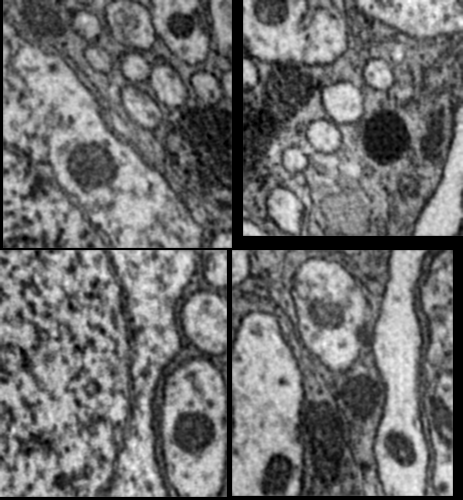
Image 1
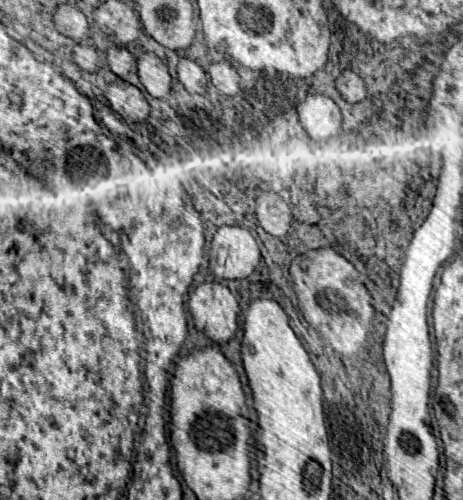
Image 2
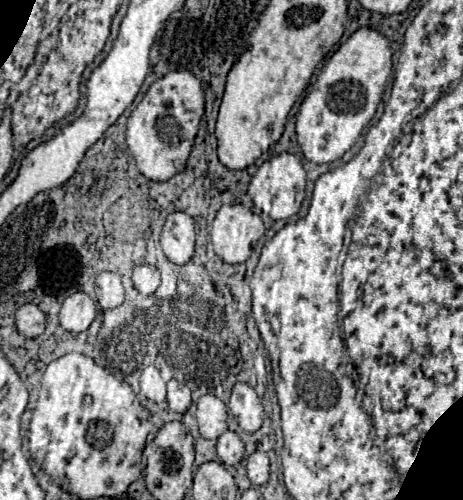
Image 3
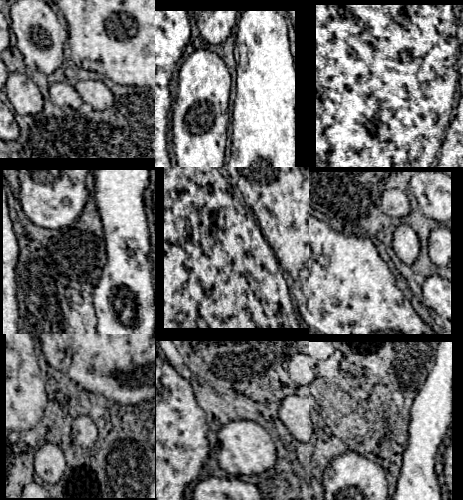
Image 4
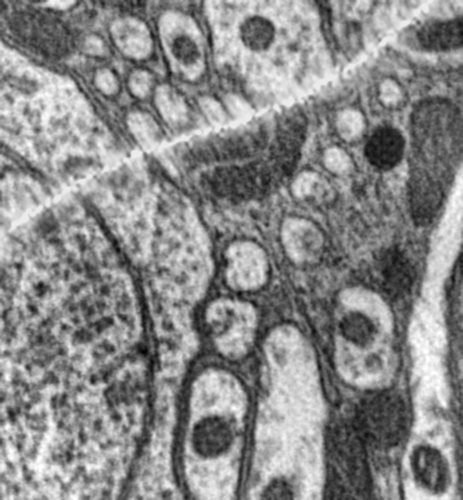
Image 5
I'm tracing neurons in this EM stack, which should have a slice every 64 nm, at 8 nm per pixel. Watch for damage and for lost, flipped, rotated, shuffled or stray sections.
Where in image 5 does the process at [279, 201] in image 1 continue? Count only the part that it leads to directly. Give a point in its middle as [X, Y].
[304, 244]

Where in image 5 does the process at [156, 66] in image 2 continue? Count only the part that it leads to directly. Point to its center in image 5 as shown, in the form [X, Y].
[174, 109]

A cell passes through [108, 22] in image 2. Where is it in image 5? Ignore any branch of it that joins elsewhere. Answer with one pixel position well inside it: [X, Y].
[130, 35]

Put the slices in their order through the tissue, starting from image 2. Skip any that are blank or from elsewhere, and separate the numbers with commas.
2, 1, 3, 4, 5

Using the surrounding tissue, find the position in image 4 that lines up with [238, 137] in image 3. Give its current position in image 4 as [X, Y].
[261, 27]

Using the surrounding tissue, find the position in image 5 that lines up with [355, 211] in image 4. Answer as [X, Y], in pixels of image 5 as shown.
[54, 47]

